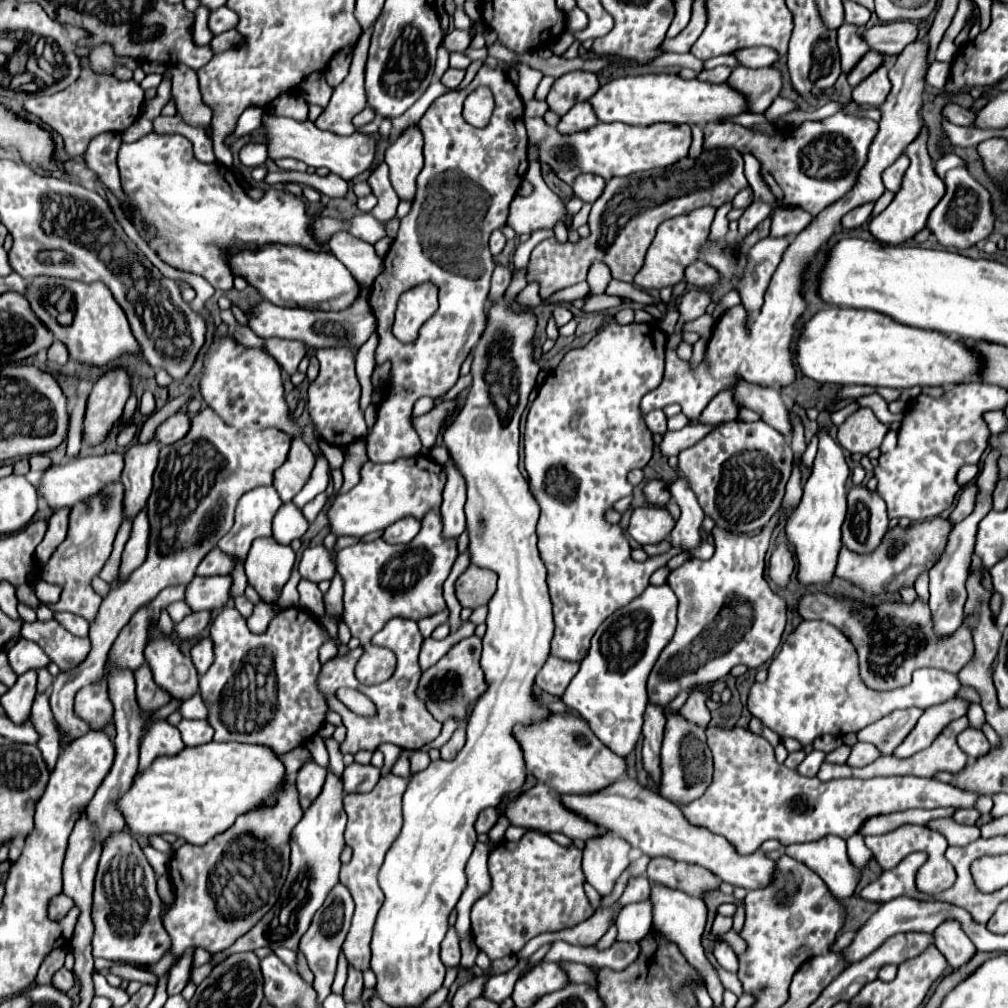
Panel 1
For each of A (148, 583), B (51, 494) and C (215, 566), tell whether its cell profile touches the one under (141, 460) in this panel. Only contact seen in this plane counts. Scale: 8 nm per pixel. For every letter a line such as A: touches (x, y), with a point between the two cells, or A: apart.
A: touches (152, 475)
B: touches (122, 466)
C: apart

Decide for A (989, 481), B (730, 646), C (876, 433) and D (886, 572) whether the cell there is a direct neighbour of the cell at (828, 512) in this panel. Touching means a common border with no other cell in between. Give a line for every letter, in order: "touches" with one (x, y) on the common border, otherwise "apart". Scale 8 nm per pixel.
A: apart
B: touches (789, 517)
C: touches (841, 446)
D: touches (837, 560)

